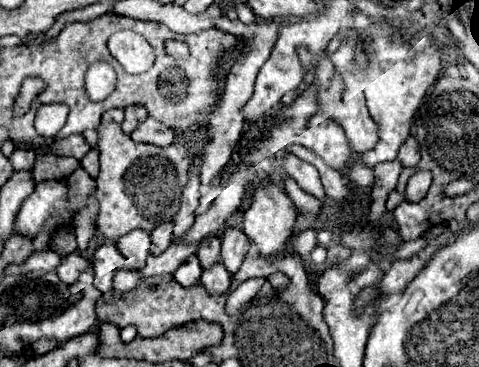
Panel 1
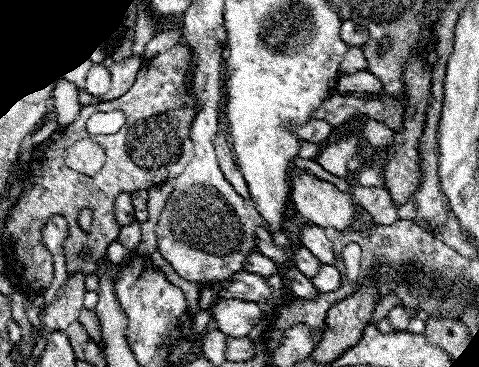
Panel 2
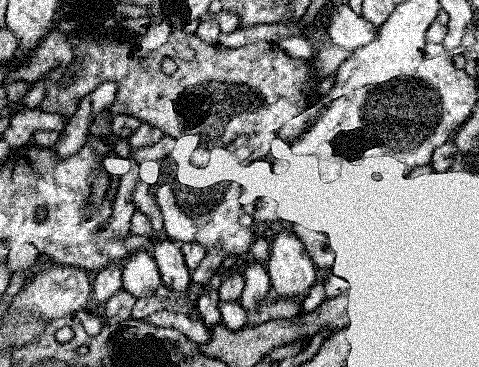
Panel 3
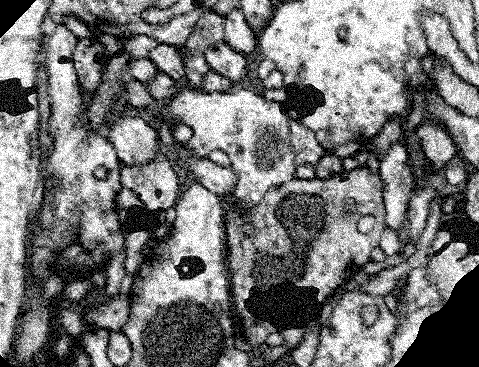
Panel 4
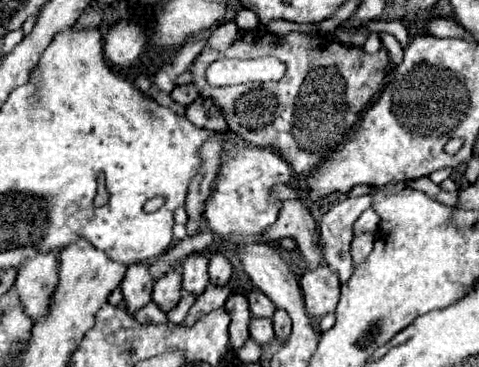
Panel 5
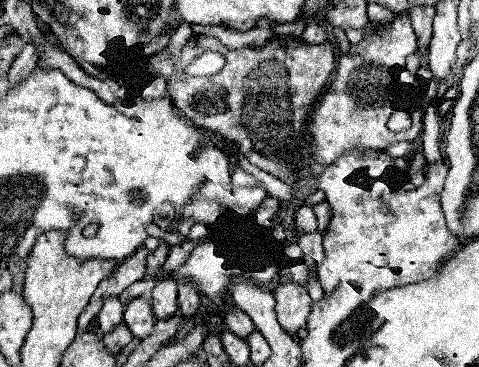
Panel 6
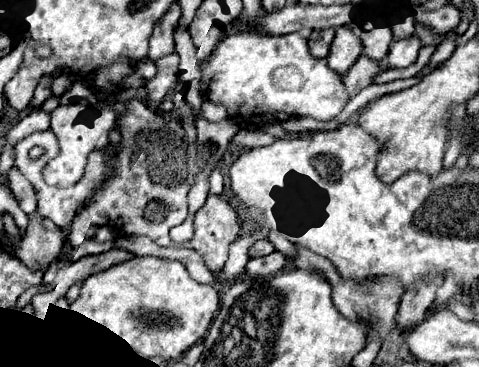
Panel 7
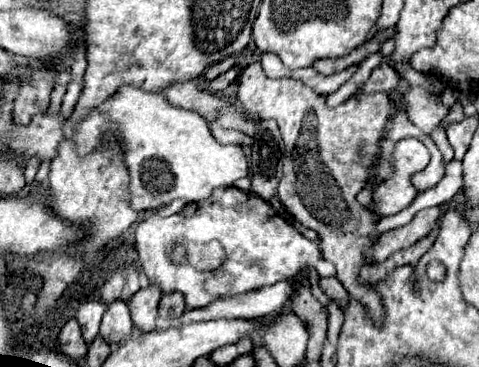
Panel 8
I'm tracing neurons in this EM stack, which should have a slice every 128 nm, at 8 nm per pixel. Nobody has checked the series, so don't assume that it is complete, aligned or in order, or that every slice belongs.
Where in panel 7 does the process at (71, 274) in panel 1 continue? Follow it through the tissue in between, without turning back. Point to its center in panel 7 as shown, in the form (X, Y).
(401, 53)

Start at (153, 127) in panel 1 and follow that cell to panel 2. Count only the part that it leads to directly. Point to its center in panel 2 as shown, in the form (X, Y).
(158, 196)

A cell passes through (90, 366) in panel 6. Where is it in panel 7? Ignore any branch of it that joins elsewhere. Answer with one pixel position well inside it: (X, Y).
(430, 39)

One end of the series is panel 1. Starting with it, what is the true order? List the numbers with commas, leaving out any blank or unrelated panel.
1, 2, 3, 4, 5, 6, 7, 8

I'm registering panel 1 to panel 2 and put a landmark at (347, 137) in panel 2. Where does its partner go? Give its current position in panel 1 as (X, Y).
(339, 215)

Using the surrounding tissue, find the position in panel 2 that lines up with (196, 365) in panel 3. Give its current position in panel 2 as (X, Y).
(353, 342)

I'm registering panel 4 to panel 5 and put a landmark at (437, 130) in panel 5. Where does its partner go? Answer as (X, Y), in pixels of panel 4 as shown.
(157, 328)

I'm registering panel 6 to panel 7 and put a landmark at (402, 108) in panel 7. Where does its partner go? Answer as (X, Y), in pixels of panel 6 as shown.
(91, 278)

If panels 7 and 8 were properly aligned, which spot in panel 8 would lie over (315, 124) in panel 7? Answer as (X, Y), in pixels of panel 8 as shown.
(171, 213)

